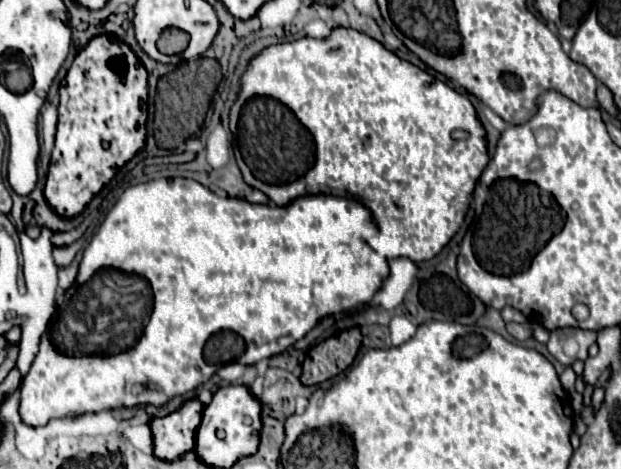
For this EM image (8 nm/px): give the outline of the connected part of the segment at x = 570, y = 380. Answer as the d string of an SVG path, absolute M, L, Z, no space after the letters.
M570 366L566 367L565 371L559 376L559 379L564 389L569 393L575 390L577 375Z

